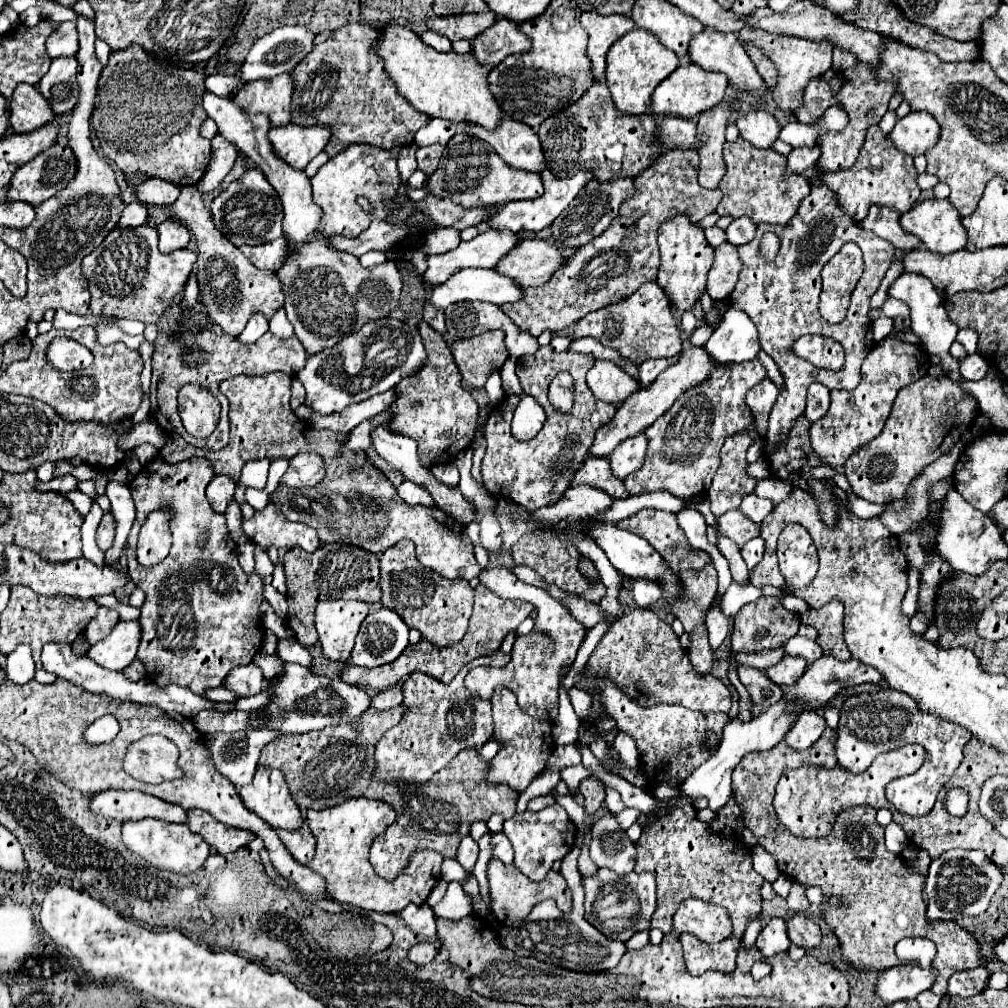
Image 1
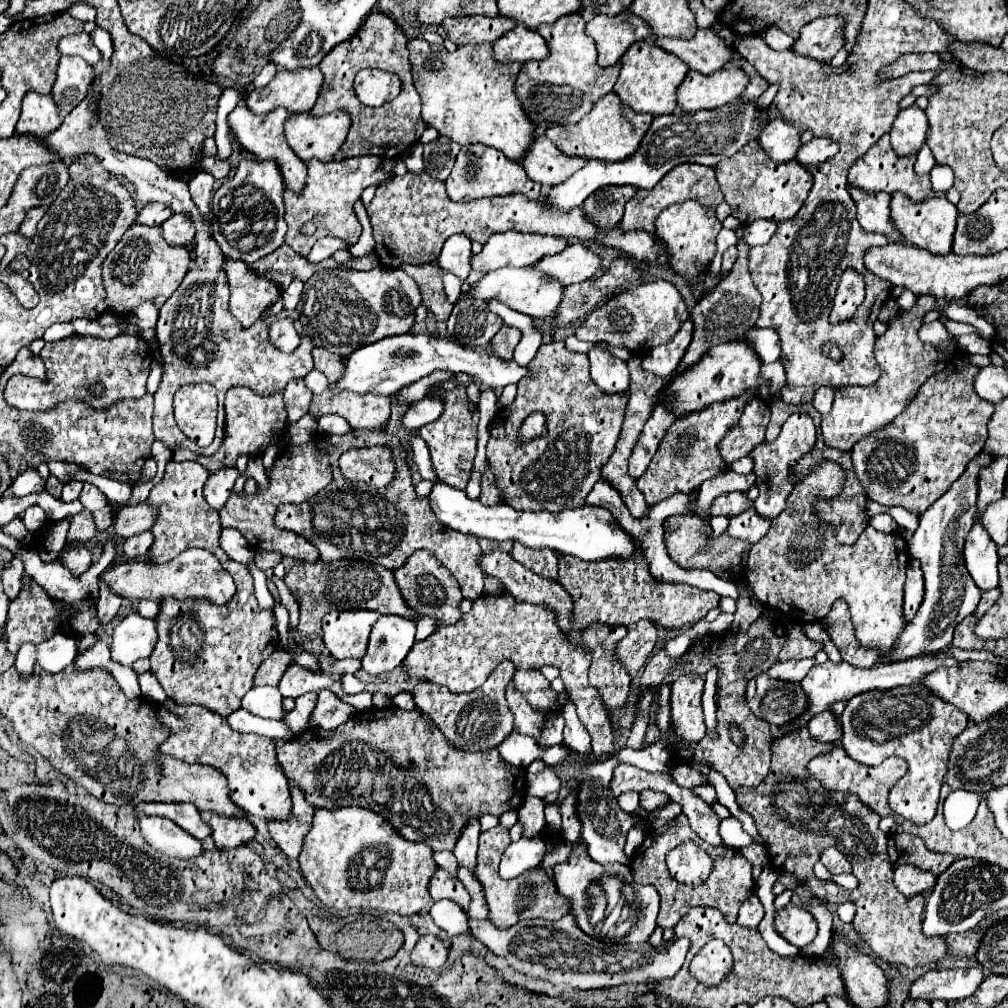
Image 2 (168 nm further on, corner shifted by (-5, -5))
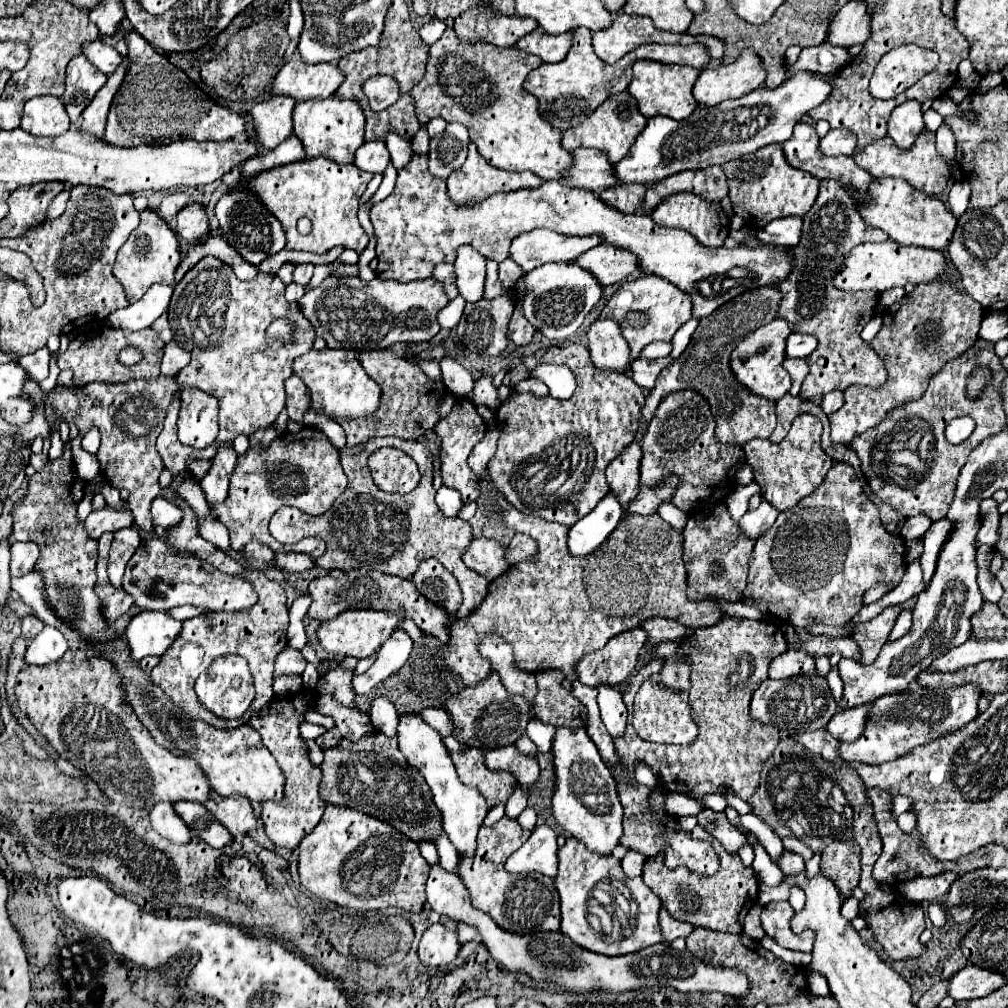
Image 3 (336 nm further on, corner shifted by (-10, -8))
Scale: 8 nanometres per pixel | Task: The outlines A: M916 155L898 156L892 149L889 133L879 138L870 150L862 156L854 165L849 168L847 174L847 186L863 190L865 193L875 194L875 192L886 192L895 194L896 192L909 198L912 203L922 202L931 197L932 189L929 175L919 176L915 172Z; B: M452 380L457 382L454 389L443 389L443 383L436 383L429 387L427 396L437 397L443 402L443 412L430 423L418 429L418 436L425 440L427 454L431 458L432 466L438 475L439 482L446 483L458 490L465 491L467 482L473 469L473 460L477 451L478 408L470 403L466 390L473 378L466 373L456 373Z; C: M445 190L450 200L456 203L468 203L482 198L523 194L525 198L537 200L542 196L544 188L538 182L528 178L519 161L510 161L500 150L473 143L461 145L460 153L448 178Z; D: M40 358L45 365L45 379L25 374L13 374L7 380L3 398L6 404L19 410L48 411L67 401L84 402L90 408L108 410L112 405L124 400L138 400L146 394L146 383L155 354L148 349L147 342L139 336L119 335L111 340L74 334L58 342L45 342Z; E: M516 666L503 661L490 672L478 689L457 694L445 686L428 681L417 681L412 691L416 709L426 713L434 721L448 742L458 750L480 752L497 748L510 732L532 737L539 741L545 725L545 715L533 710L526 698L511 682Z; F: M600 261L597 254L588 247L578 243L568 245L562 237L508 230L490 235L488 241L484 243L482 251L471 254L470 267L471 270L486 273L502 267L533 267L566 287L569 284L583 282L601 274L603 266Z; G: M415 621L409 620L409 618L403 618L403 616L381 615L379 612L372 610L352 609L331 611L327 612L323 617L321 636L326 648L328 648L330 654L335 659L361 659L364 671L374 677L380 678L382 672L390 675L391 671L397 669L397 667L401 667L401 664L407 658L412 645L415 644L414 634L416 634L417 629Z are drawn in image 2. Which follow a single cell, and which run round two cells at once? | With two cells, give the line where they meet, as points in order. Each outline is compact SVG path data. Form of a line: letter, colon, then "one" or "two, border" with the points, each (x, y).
A: one
B: one
C: one
D: one
E: two, border (510, 680), (505, 687), (504, 696), (512, 716), (513, 730)
F: two, border (567, 245), (553, 254), (546, 254), (538, 259), (533, 266)
G: two, border (381, 615), (371, 626), (366, 649), (361, 658)

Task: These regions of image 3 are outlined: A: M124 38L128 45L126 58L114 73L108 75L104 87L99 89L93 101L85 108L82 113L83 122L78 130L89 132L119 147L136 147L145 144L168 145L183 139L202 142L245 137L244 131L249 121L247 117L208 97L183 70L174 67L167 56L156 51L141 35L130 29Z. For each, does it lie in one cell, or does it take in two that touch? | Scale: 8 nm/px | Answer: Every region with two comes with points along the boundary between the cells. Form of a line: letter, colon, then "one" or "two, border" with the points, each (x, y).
A: two, border (126, 58), (130, 64), (124, 74), (124, 79), (110, 102), (102, 137)

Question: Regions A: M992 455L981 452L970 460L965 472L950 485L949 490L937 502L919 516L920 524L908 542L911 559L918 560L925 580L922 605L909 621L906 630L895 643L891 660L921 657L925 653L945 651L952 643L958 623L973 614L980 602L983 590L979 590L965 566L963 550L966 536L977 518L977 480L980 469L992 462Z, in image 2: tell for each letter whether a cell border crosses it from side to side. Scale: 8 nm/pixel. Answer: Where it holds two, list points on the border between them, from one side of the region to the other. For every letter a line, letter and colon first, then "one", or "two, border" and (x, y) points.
A: one

